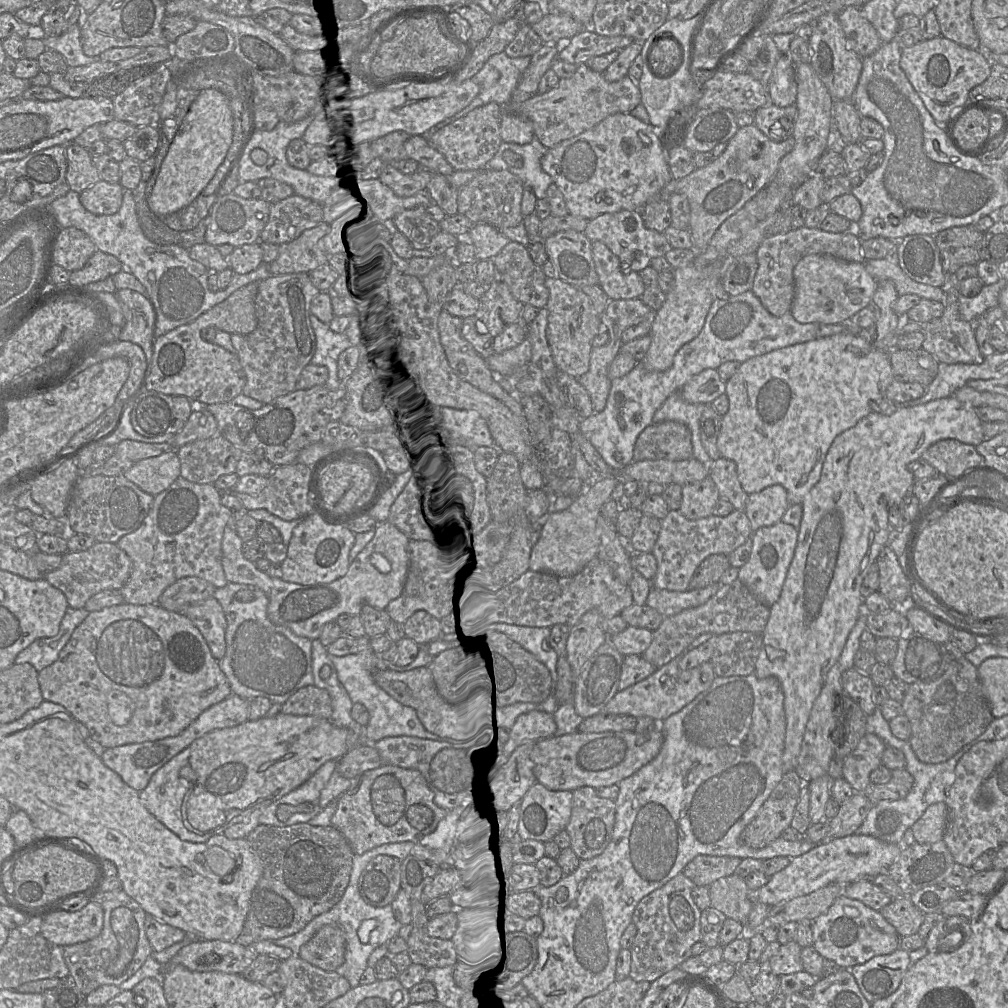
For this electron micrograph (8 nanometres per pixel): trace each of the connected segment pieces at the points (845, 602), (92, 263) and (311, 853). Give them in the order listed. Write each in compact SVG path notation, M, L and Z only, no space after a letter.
M951 395L920 405L901 405L891 415L871 411L855 426L840 433L833 440L818 482L801 502L802 519L797 529L795 553L781 595L769 608L770 615L762 633L762 646L755 665L755 675L758 678L775 677L784 693L785 773L796 769L813 704L830 669L838 663L849 633L864 611L865 599L861 595L861 585L886 544L890 532L889 509L912 492L915 478L910 464L921 458L925 450L940 440L954 439L976 447L985 440L982 426L983 422L979 419L976 409Z
M97 250L86 265L69 276L70 288L83 289L86 285L97 282L123 270L123 264L113 255Z
M302 822L279 827L259 823L246 839L262 862L262 875L251 894L249 912L236 939L238 944L250 946L255 942L274 941L295 934L313 918L330 910L342 898L349 884L355 853L334 826L313 826Z

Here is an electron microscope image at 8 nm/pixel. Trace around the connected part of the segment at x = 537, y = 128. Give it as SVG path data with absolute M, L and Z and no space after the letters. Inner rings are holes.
M580 64L571 77L560 78L557 87L544 94L536 93L522 103L508 104L505 109L530 120L536 138L551 149L596 126L610 115L631 114L640 103L642 102L638 82L629 75L616 82L609 82L603 73L593 71L587 64Z

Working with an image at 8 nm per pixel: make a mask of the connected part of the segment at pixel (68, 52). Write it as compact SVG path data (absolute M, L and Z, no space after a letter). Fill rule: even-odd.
M79 24L73 25L59 36L44 38L46 47L62 54L69 67L86 66L97 59L83 52Z

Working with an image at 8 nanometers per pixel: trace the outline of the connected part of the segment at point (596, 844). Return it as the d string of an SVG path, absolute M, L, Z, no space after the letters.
M592 787L573 791L572 813L565 830L570 838L570 848L579 860L592 859L606 849L612 838L614 823L615 800L599 798Z

